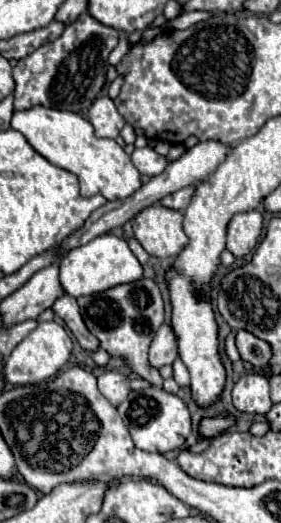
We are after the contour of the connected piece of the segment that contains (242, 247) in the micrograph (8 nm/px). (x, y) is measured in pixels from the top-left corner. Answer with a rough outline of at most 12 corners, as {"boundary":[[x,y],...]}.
{"boundary":[[235,214],[227,228],[227,250],[247,256],[259,242],[263,216]]}

